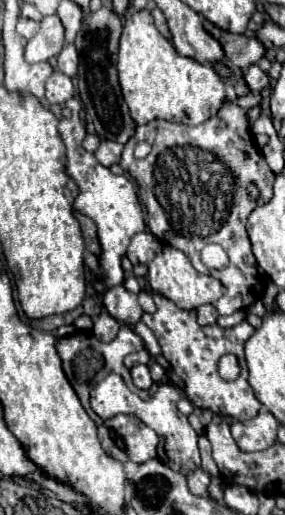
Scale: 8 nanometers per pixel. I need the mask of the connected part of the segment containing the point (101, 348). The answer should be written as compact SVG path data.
M122 326L118 336L110 342L110 344L102 344L92 332L76 332L72 336L66 336L66 338L58 338L56 340L56 348L58 348L58 354L62 358L62 368L64 368L64 374L68 378L68 382L72 384L76 391L82 406L86 410L87 414L94 420L97 426L100 426L104 421L92 410L90 406L90 391L84 391L84 388L90 388L94 386L96 382L100 382L102 378L106 378L110 372L116 372L124 378L124 382L128 387L135 392L140 398L147 400L150 398L149 392L146 390L138 389L130 378L130 372L128 368L124 370L124 356L128 356L130 352L138 350L140 346L140 338L134 330L130 330L128 326Z

